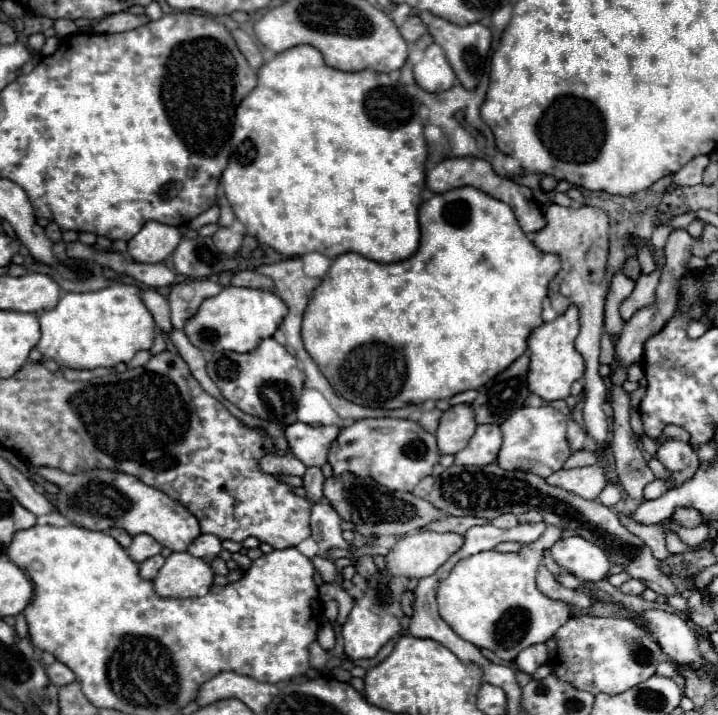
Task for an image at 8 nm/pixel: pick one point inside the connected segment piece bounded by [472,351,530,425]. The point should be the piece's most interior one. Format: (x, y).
(507, 392)

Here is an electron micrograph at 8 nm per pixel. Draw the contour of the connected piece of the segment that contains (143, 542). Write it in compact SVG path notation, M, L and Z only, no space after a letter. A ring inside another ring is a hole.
M136 535L132 539L132 545L126 549L130 559L136 561L136 563L142 563L154 555L158 555L162 551L162 545L156 543L150 535Z

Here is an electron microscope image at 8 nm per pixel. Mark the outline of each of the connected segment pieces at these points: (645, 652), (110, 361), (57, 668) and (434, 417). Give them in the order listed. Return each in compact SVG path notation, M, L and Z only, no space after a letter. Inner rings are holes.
M574 615L546 641L546 647L552 673L592 695L624 693L652 677L656 673L656 665L668 659L664 657L658 641L646 629L640 629L632 619L624 617Z
M114 283L96 293L64 293L54 309L40 313L42 337L38 341L38 351L44 359L56 361L60 367L68 369L96 369L96 367L114 367L118 363L128 363L138 351L148 351L154 341L154 319L152 313L140 301L138 289L134 285Z
M54 661L52 665L48 665L48 667L46 667L46 673L48 673L50 681L52 681L56 687L68 685L68 683L72 683L72 681L76 679L76 675L74 675L64 663L60 663L60 661Z
M432 409L432 411L422 413L422 417L418 419L418 423L420 423L424 429L428 429L428 433L434 433L436 427L438 427L440 417L442 417L442 411L440 411L440 409Z

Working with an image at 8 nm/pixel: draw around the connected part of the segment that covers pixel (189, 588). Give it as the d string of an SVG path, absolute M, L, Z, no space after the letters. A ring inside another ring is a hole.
M172 553L152 583L158 597L180 599L206 595L212 579L214 573L206 561L188 553Z

